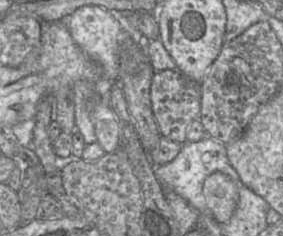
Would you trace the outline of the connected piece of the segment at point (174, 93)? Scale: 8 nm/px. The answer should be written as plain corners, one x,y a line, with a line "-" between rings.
178,69
155,72
151,84
151,103
161,137
184,144
188,126
199,119
202,90
197,83

